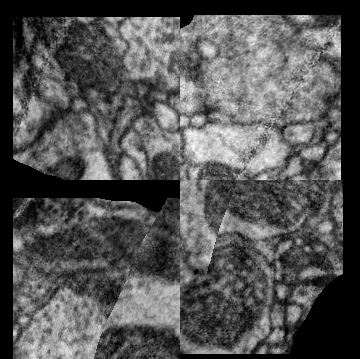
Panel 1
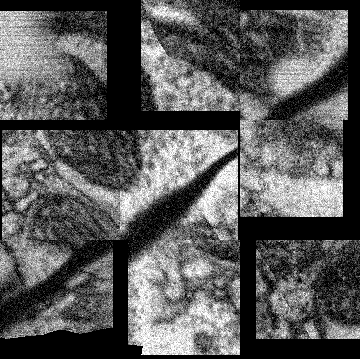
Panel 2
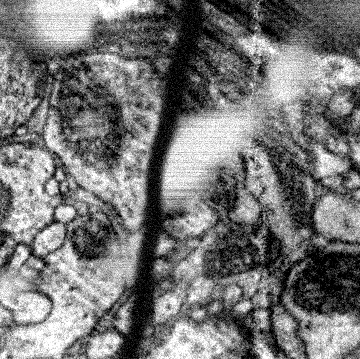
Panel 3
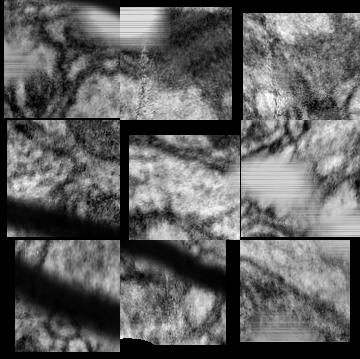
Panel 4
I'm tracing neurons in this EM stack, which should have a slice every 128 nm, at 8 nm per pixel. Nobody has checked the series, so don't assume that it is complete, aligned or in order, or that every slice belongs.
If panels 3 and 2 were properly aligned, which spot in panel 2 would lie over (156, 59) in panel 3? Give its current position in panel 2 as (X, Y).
(181, 61)

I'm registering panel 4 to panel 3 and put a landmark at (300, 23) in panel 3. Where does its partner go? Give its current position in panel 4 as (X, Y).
(181, 48)

